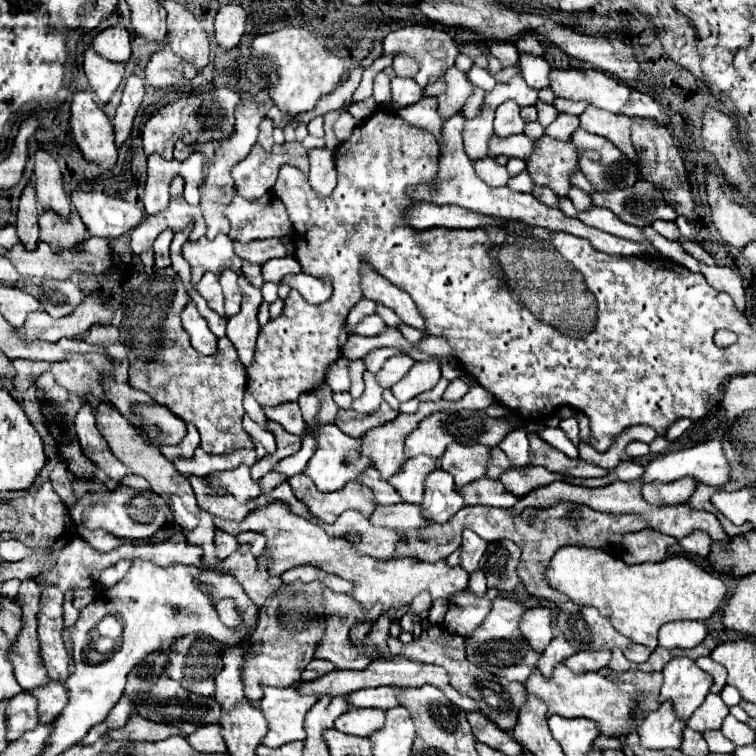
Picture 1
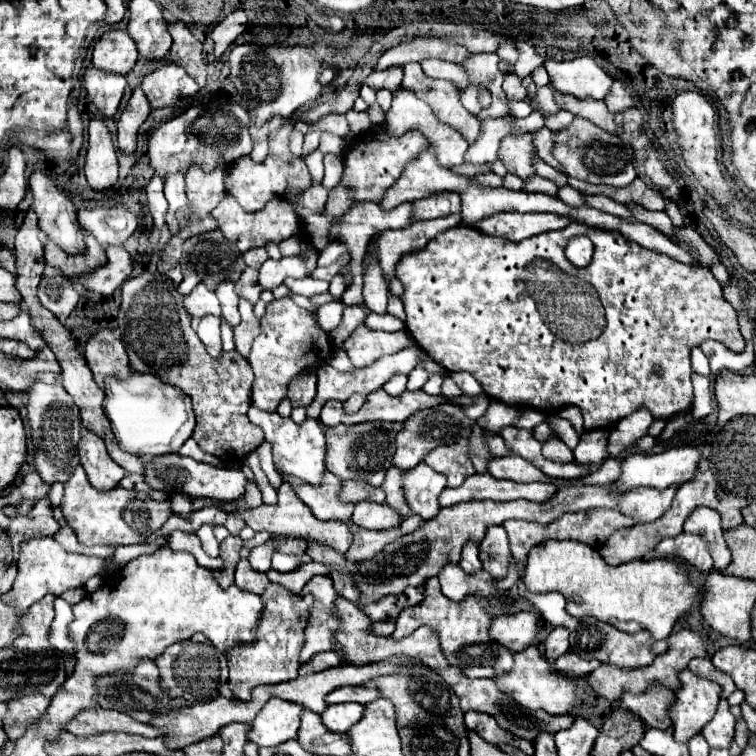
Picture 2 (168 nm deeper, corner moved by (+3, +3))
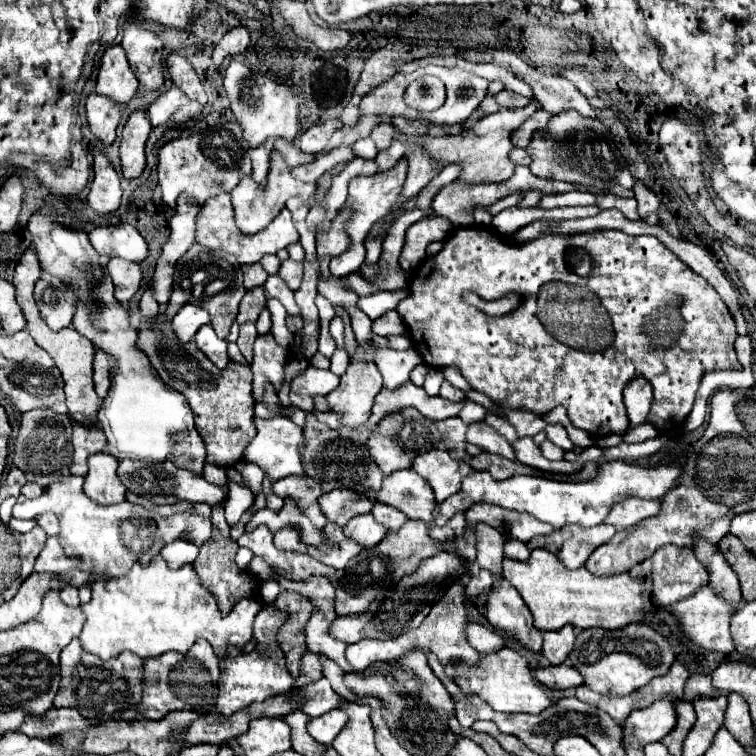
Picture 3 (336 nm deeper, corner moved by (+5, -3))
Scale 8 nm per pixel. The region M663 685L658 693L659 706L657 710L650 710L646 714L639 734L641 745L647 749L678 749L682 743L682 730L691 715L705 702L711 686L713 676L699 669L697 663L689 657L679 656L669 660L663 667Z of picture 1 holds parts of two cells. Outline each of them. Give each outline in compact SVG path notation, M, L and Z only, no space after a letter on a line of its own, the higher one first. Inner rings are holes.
M679 656L669 660L663 667L663 685L658 693L658 702L672 701L675 713L687 722L691 715L705 702L713 676L699 669L689 657Z
M663 701L657 710L646 714L639 734L641 745L647 749L678 749L686 722L675 713L672 701Z

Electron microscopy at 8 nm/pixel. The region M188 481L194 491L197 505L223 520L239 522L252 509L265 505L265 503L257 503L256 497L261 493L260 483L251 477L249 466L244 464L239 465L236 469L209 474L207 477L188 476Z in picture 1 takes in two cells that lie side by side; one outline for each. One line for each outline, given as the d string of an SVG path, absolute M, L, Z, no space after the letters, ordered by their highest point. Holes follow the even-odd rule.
M244 464L236 469L209 474L207 479L216 492L230 494L240 502L253 500L261 493L259 481L251 477L249 466Z
M188 476L188 481L194 491L197 505L211 515L223 520L239 522L252 509L265 505L265 503L257 503L256 498L240 502L230 494L216 492L206 476Z

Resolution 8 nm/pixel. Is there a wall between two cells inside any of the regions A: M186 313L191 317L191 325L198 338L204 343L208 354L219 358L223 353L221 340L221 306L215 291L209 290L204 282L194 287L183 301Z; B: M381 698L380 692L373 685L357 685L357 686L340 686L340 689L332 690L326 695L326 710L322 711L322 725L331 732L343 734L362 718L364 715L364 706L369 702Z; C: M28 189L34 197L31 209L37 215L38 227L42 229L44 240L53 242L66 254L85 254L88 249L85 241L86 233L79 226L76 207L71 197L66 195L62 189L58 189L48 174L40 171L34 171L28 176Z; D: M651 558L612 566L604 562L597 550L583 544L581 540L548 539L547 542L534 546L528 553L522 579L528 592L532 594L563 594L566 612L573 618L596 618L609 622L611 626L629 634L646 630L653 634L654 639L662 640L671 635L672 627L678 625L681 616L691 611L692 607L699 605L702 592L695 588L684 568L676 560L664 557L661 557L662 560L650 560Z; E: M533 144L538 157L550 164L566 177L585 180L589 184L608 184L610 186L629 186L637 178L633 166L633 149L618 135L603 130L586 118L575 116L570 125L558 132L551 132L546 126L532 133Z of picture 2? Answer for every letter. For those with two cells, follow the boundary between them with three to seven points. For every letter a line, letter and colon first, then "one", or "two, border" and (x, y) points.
A: two, border (191, 317), (207, 314), (220, 317)
B: two, border (364, 705), (355, 701), (347, 701), (327, 706)
C: one
D: one
E: two, border (553, 132), (551, 155), (561, 170)

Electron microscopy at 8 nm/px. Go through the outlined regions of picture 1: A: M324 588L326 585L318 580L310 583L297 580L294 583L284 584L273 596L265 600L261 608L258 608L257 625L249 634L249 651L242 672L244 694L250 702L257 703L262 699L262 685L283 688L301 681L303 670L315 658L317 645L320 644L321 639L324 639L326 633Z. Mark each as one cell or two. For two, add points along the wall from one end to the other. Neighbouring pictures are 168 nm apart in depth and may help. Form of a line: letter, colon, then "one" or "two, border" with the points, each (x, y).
A: one

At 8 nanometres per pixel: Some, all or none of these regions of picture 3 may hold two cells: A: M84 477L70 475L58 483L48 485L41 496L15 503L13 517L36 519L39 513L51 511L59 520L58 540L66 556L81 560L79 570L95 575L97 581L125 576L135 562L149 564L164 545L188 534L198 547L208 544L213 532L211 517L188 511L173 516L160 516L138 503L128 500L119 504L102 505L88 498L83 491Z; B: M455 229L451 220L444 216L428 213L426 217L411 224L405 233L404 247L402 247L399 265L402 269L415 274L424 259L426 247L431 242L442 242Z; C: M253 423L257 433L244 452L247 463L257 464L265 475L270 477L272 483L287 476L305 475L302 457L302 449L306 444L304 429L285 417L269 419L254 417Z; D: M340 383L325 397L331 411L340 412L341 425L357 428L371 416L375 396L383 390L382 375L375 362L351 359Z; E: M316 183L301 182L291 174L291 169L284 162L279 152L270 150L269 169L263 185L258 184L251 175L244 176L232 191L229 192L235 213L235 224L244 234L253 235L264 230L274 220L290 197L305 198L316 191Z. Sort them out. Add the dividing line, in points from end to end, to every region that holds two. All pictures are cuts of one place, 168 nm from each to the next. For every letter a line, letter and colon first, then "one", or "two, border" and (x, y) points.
A: one
B: one
C: one
D: one
E: one

